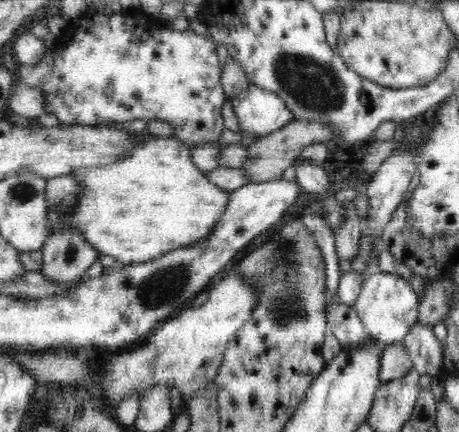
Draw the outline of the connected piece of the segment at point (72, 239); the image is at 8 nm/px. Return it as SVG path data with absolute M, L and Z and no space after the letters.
M55 229L41 251L41 272L57 284L85 279L85 272L100 256L76 229Z

